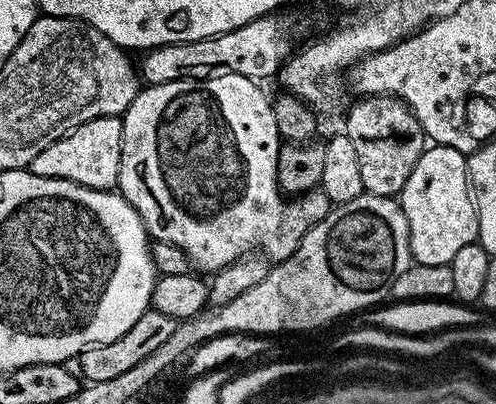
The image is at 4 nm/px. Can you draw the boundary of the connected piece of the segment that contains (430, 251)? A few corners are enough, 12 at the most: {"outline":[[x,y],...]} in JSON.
{"outline":[[427,145],[400,201],[415,263],[478,241],[468,158]]}

